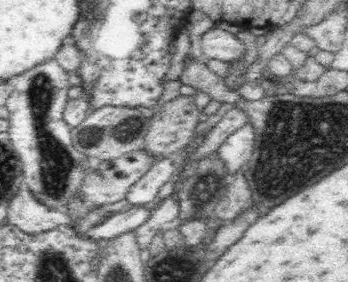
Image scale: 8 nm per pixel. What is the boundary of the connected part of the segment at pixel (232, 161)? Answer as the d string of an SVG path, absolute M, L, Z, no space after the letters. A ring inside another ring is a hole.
M245 123L224 139L215 154L222 163L224 174L233 177L250 160L253 150L254 131Z

